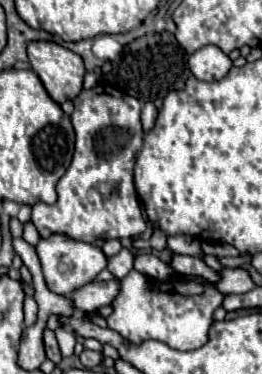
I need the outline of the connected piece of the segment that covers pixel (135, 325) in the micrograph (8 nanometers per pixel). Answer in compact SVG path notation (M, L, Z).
M136 270L122 278L122 290L112 302L114 312L108 316L108 328L120 332L130 342L160 340L176 350L194 350L208 340L208 328L212 324L212 312L222 304L224 296L212 286L198 282L184 282L182 278L160 282L152 280Z

